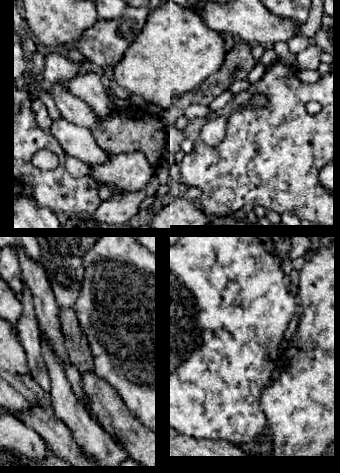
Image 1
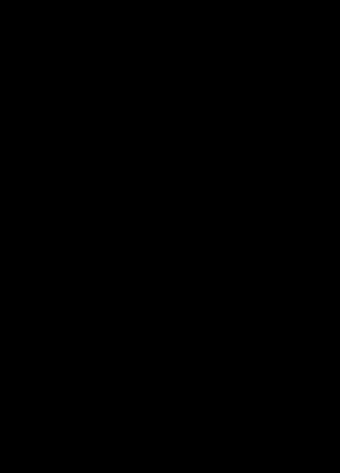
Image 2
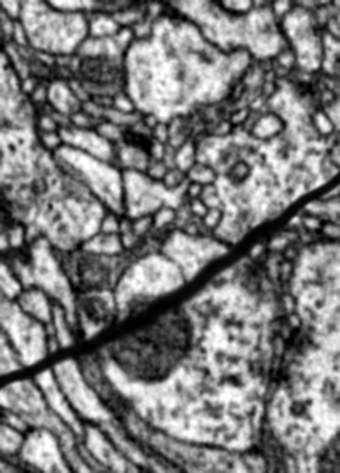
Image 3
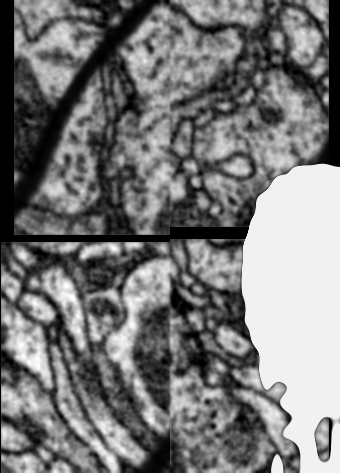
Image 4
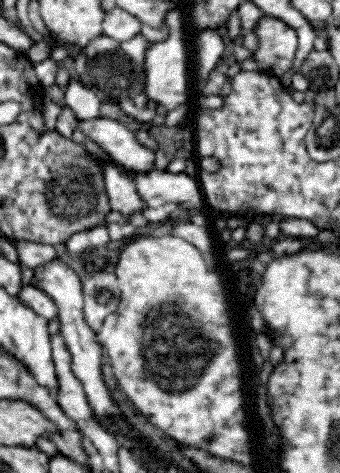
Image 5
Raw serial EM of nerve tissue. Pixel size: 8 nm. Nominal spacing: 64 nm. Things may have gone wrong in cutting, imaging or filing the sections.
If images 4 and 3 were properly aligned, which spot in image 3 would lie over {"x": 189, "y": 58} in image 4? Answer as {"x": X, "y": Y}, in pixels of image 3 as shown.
{"x": 198, "y": 73}

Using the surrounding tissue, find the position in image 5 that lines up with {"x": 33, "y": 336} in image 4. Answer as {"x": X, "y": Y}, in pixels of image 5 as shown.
{"x": 33, "y": 323}

